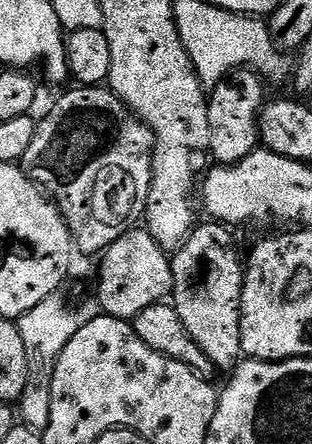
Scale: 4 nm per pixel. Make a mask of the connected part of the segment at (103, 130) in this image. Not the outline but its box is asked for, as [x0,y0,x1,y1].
[19,87,153,252]

